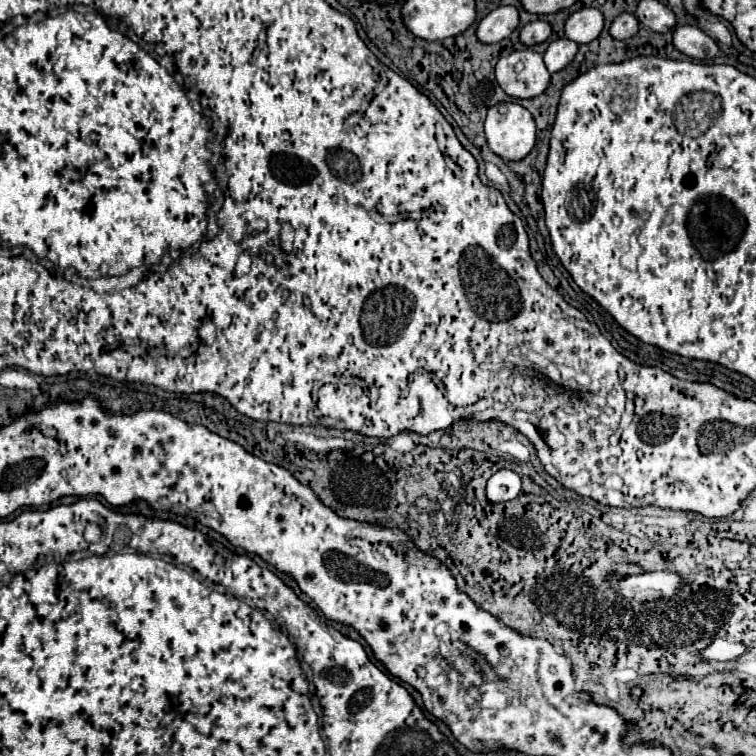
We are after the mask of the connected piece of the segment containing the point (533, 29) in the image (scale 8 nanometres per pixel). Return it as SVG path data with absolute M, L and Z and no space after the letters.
M538 19L538 21L532 21L520 29L520 43L526 47L532 47L536 43L546 41L550 37L550 33L552 33L550 25L546 21Z

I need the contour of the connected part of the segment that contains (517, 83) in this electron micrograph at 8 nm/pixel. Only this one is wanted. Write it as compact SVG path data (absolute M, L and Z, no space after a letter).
M532 49L514 51L496 63L496 81L506 91L506 95L516 99L530 99L540 93L550 83L550 73L544 67L542 55L532 53Z

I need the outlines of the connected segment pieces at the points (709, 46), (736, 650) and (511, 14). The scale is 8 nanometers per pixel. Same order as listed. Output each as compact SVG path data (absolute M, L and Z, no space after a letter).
M684 25L684 27L676 27L674 31L674 47L694 59L714 59L714 55L718 53L718 45L714 39L710 39L704 31L692 27L692 25Z
M716 639L710 647L706 647L702 651L702 657L706 661L728 661L728 659L736 659L744 653L744 645L742 643L730 643L726 639Z
M508 5L496 7L478 23L476 37L482 43L498 43L506 39L518 27L518 21L520 17L518 17L516 7L508 7Z

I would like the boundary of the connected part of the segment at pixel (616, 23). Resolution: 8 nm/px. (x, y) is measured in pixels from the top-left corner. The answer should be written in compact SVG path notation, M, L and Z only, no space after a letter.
M622 13L612 21L610 35L614 39L630 39L638 31L638 19L632 13Z

